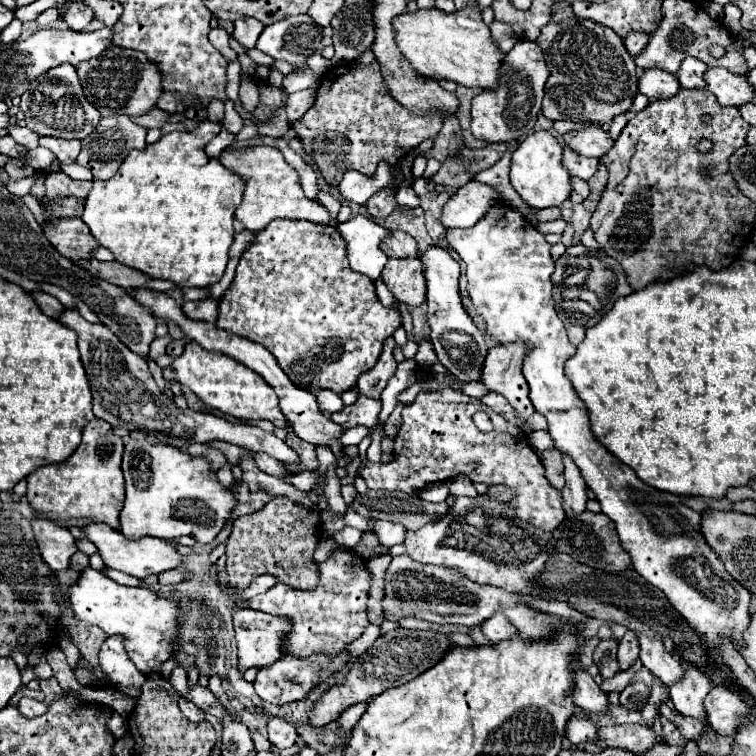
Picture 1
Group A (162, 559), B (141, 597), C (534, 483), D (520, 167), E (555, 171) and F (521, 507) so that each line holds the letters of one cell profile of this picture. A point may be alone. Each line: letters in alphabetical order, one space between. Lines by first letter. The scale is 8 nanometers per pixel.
A
B
C F
D E

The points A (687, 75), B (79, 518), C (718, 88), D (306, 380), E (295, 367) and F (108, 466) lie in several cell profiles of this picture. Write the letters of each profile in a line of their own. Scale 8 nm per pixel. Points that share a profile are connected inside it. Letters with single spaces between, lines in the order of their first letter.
A
B F
C
D E

